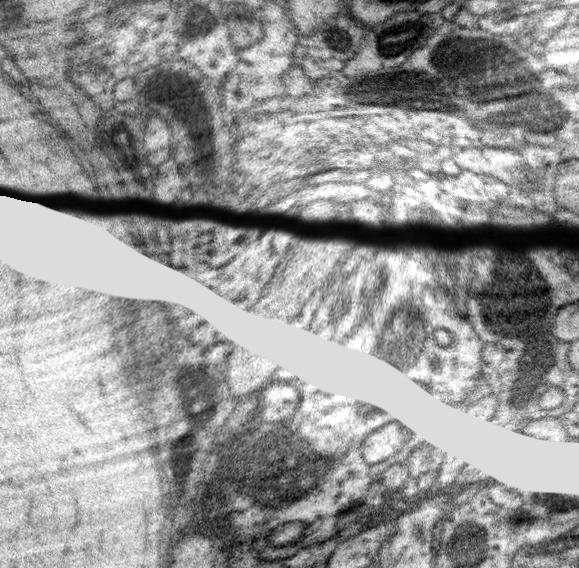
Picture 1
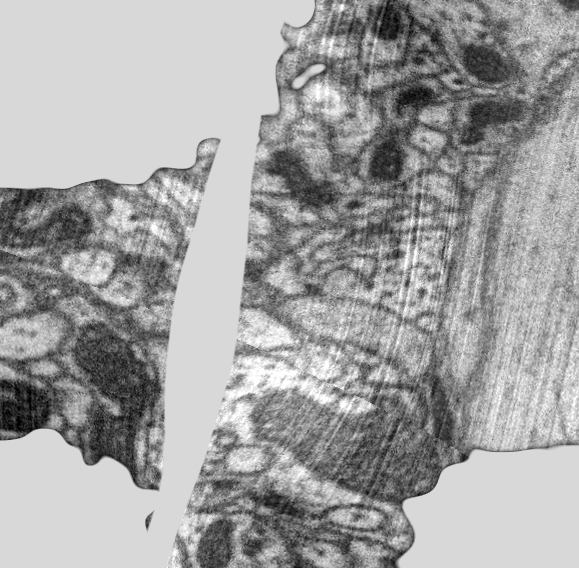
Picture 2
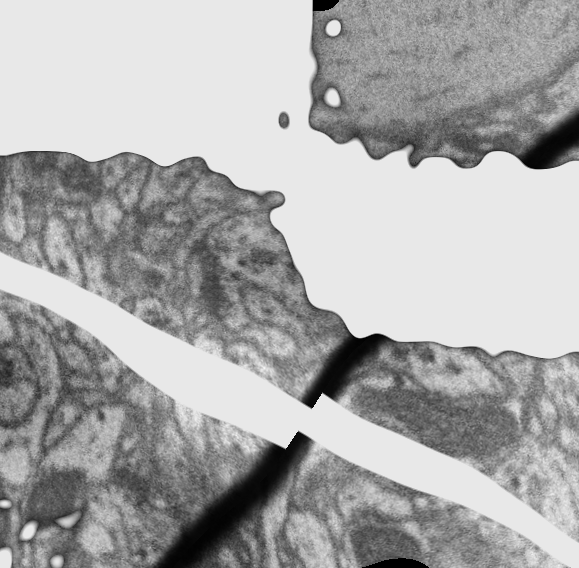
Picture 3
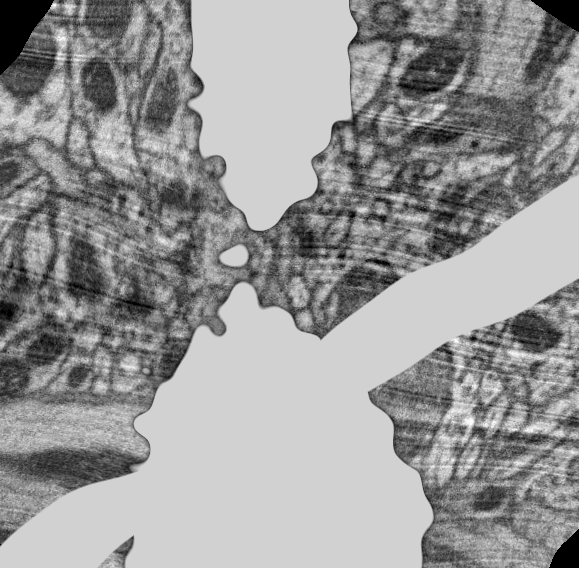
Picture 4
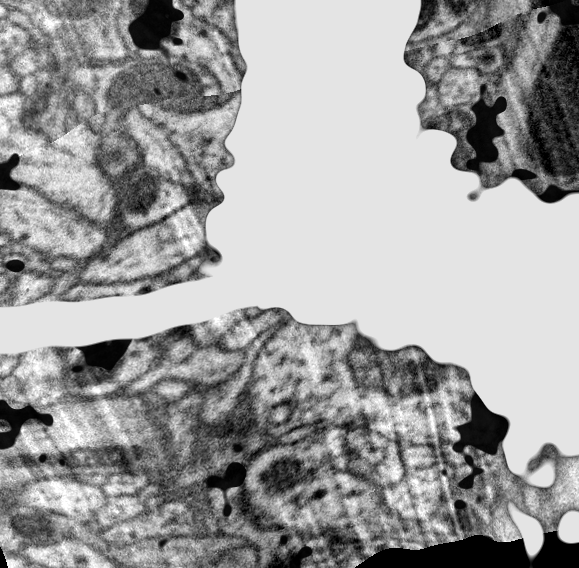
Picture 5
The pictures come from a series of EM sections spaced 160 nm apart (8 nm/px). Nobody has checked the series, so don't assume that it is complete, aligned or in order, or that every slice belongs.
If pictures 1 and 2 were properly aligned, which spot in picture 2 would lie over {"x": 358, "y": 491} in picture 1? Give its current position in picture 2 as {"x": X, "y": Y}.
{"x": 283, "y": 490}

